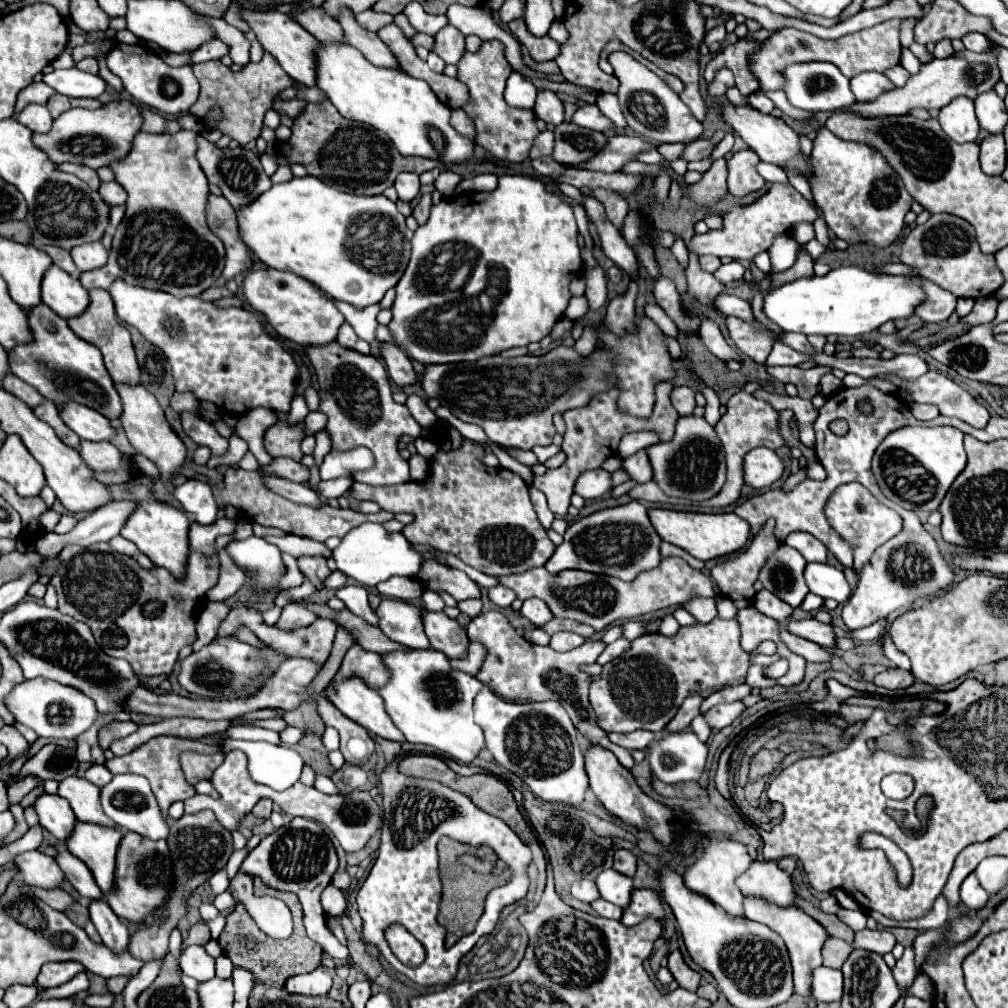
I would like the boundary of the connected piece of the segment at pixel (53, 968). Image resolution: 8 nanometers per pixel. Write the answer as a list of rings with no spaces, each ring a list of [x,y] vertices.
[[[51,962],[45,964],[37,976],[37,984],[41,988],[49,988],[49,986],[61,986],[67,980],[71,980],[77,972],[83,970],[83,964],[79,962]]]

